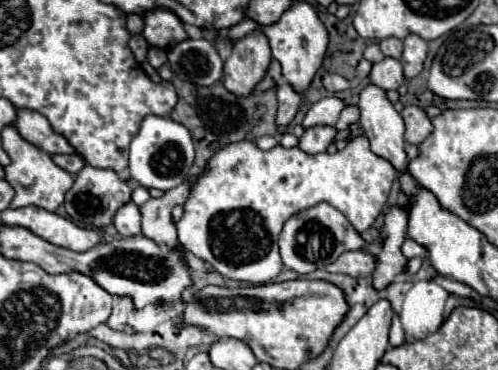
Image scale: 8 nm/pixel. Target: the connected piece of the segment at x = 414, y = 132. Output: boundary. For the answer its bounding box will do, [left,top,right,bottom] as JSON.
[401,105,433,145]

